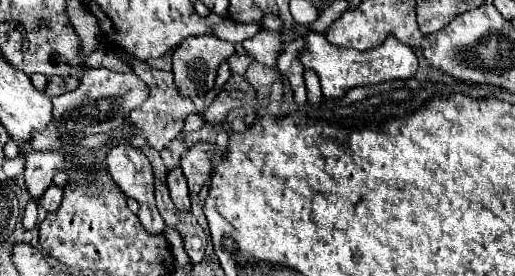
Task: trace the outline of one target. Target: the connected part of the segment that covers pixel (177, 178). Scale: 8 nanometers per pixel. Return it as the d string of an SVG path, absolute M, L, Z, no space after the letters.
M173 169L167 175L167 187L171 191L171 199L175 203L175 207L179 211L191 211L191 199L189 199L189 189L187 189L187 181L181 173L181 169Z

